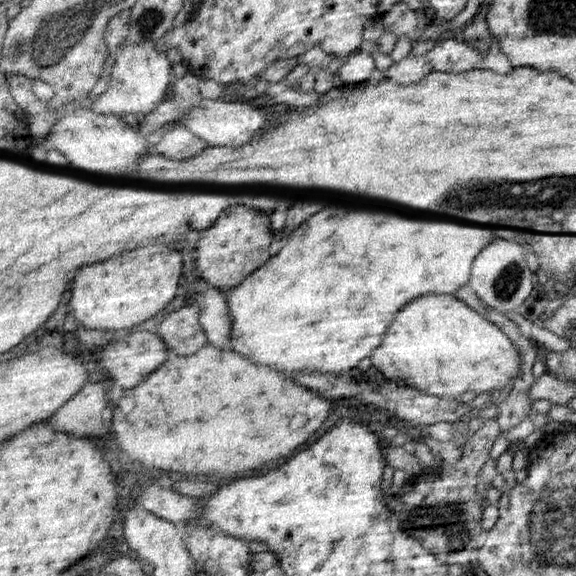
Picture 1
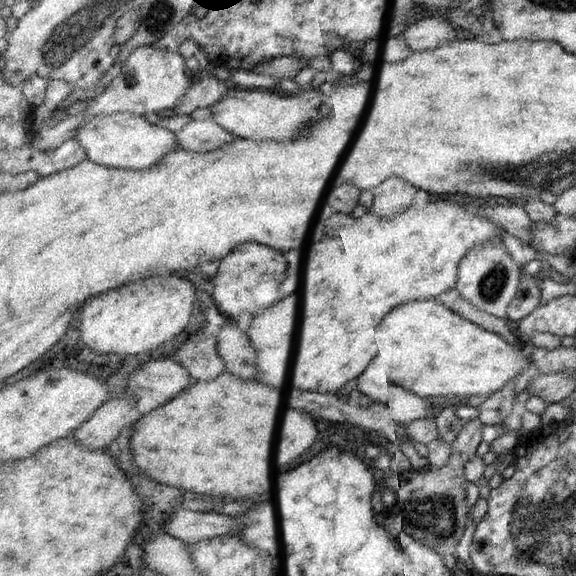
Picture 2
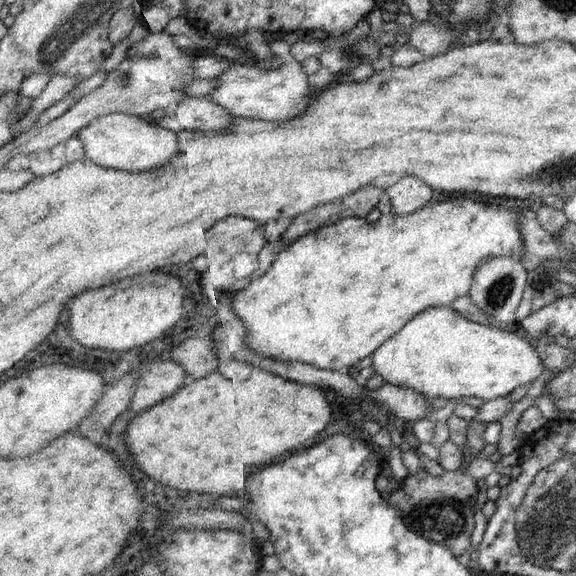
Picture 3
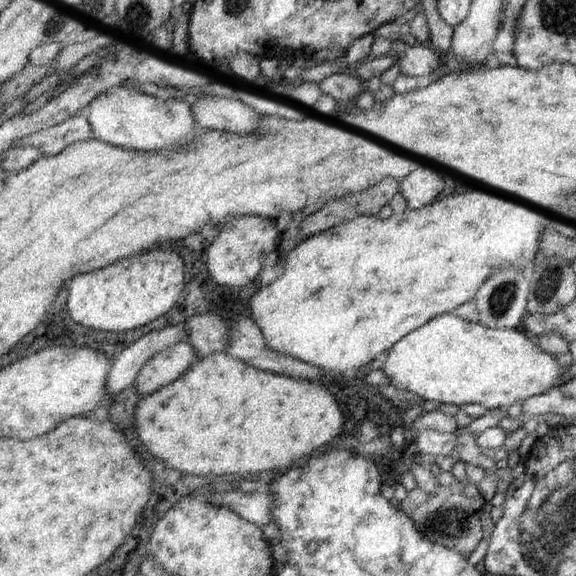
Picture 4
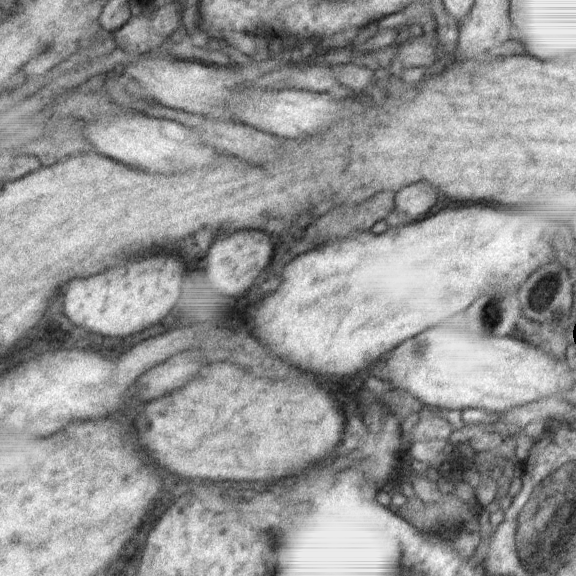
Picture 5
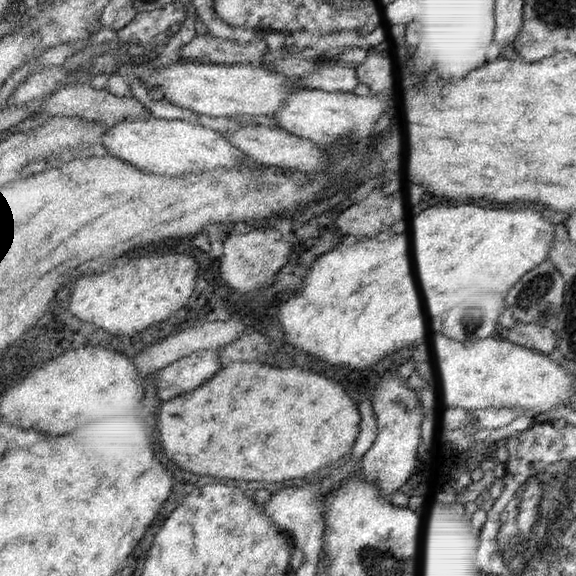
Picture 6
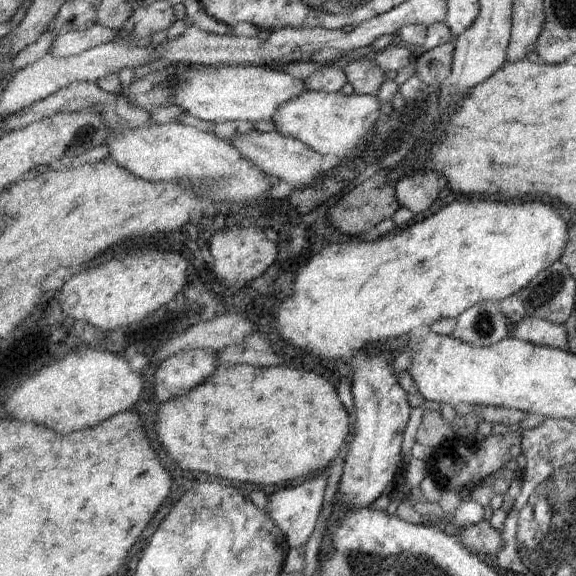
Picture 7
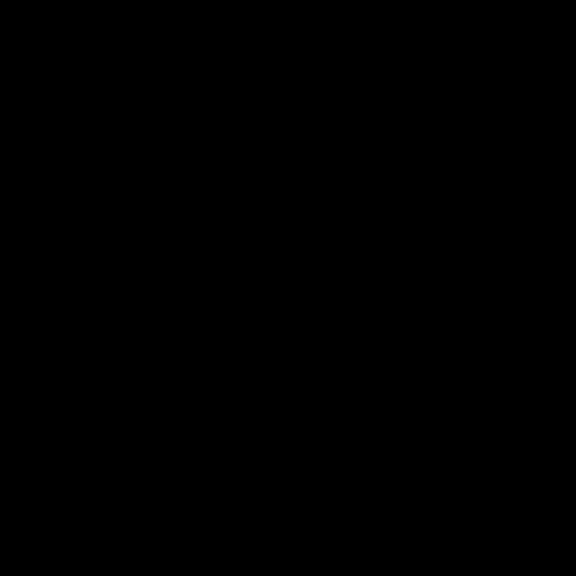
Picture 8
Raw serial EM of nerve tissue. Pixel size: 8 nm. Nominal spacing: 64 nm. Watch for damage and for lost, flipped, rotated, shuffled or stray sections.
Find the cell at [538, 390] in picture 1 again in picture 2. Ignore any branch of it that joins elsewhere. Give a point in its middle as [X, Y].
[552, 388]

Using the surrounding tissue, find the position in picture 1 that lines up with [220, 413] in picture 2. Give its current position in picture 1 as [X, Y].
[204, 386]

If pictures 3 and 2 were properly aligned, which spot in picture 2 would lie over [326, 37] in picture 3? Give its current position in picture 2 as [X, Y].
[342, 40]

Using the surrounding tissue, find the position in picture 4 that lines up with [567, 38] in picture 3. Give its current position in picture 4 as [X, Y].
[564, 62]

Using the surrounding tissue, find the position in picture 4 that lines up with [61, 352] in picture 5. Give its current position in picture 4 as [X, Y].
[63, 348]

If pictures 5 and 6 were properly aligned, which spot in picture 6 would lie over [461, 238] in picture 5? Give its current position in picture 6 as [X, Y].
[447, 239]

